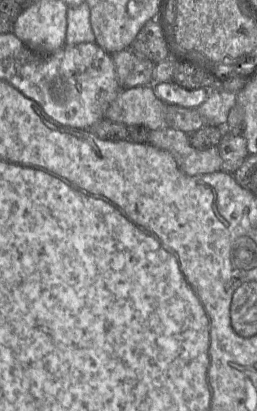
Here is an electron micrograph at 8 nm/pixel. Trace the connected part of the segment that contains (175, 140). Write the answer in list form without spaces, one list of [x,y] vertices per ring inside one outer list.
[[[166,127],[149,132],[148,144],[170,153],[179,169],[188,176],[206,175],[222,171],[222,158],[218,147],[206,150],[194,149],[189,135]]]

